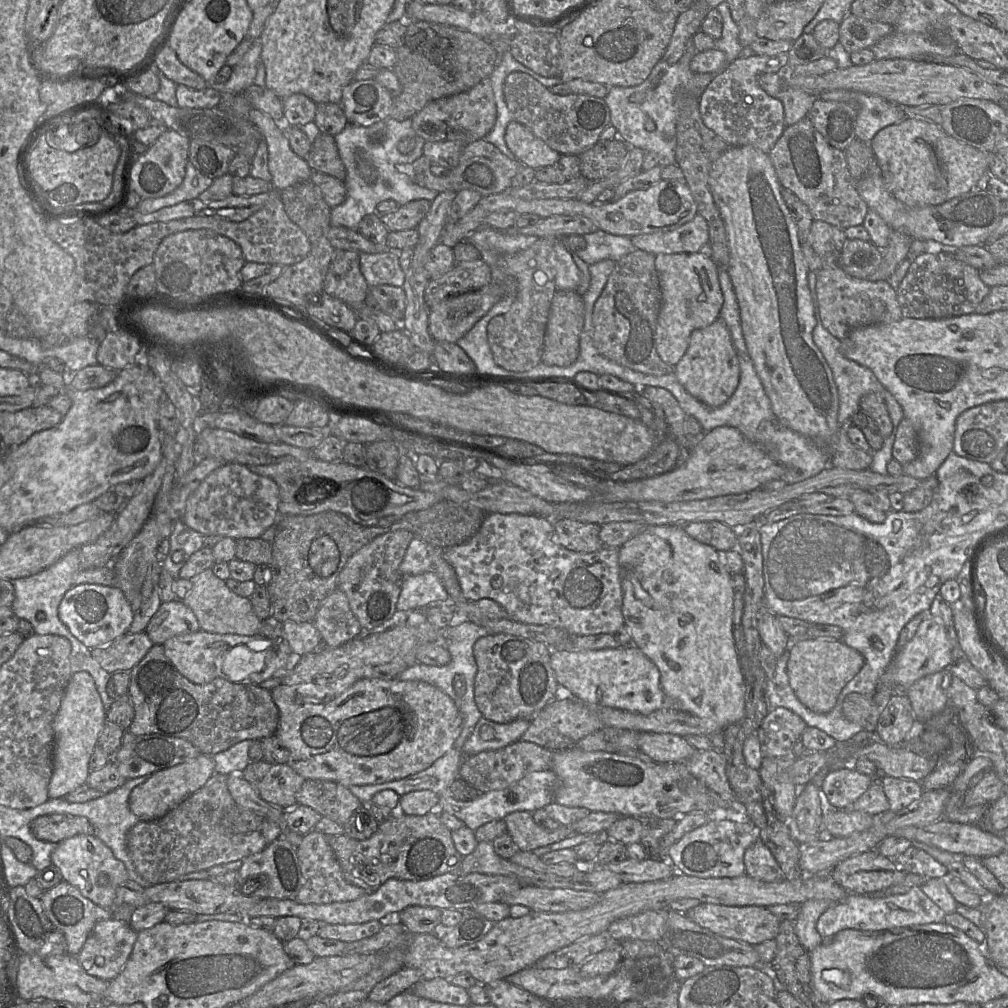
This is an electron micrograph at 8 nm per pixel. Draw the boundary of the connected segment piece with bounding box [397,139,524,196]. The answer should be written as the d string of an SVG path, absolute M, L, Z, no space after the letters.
M485 139L476 140L463 148L458 165L448 172L447 176L437 177L430 171L431 162L424 155L412 164L397 164L397 169L405 173L415 184L436 191L437 193L461 190L474 190L482 196L499 194L508 191L511 187L512 178L522 165L517 159L505 156L497 147Z

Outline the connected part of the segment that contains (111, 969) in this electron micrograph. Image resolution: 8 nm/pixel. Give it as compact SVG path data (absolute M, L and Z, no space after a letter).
M113 917L99 921L76 956L77 962L87 974L110 981L128 961L137 933L129 923Z

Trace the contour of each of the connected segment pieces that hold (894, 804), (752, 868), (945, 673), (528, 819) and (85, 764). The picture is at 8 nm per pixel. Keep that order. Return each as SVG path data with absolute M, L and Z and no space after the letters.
M883 776L880 779L884 793L889 802L889 810L898 812L917 801L924 792L920 782Z
M760 840L744 853L745 874L763 882L779 882L785 877L776 859Z
M948 668L927 675L914 682L907 690L914 717L924 725L941 712L948 703L948 689L952 675Z
M516 811L504 818L507 831L519 851L533 851L539 847L564 840L576 832L571 826L561 825L555 830L538 825L531 812Z
M88 672L72 674L52 724L53 773L48 785L49 799L64 798L86 784L90 774L89 761L105 724L106 710L92 676Z

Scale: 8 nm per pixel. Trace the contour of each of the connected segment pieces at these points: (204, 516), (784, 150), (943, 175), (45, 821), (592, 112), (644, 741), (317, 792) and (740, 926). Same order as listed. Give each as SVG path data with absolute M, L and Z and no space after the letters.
M226 463L210 473L189 495L182 520L189 528L205 536L220 535L235 540L260 538L266 529L276 524L279 501L279 488L272 479L252 473L246 465Z
M809 117L786 126L769 156L782 188L795 194L808 207L814 220L826 222L842 230L863 224L869 208L857 191L856 181L848 169L844 151L830 146L814 128Z
M906 118L881 129L869 144L887 189L909 207L942 204L973 188L987 190L992 155L961 143L933 122Z
M68 814L40 816L31 822L30 829L37 839L53 843L76 835L94 834L94 828L87 818Z
M523 72L510 73L503 87L505 103L514 120L527 127L536 137L560 155L579 156L594 146L603 130L610 125L609 107L602 98L570 93L565 96L553 94L530 75Z
M639 732L639 750L654 762L685 762L697 751L687 740L671 733Z
M306 779L297 793L297 803L308 806L323 817L345 825L363 804L349 787L329 780Z
M700 903L686 914L689 919L711 932L752 946L764 941L775 939L781 921L762 906L723 906L718 904Z

